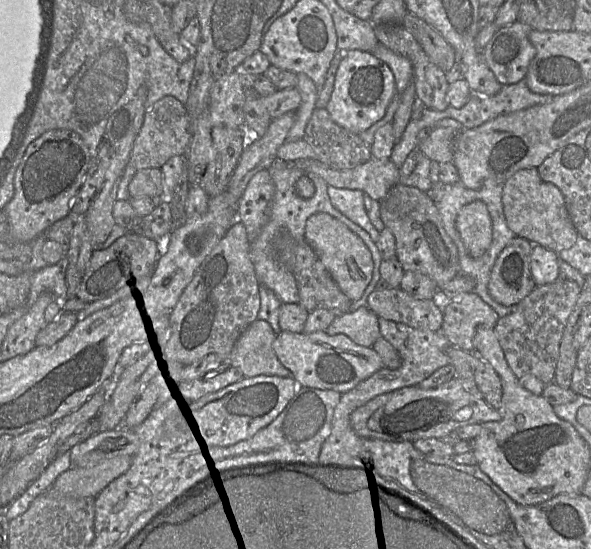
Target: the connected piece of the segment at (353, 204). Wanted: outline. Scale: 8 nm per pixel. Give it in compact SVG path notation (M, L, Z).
M328 186L327 194L338 211L364 229L373 241L377 241L380 233L368 218L364 207L363 191Z

